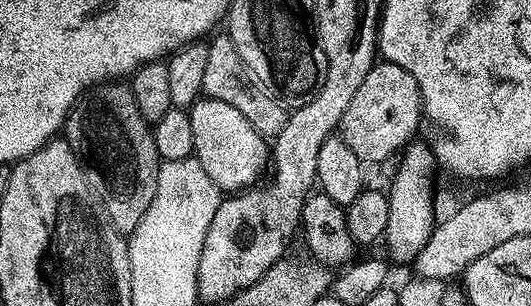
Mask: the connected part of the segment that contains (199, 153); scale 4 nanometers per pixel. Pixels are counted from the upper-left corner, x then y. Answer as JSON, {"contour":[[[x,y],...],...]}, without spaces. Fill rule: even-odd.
{"contour":[[[200,98],[191,105],[189,111],[193,122],[193,146],[195,147],[193,155],[201,162],[201,166],[205,166],[205,174],[209,174],[209,178],[213,178],[215,185],[224,193],[234,194],[244,188],[252,187],[268,171],[268,141],[260,132],[253,130],[249,118],[244,118],[238,110],[233,110],[229,102]]]}

